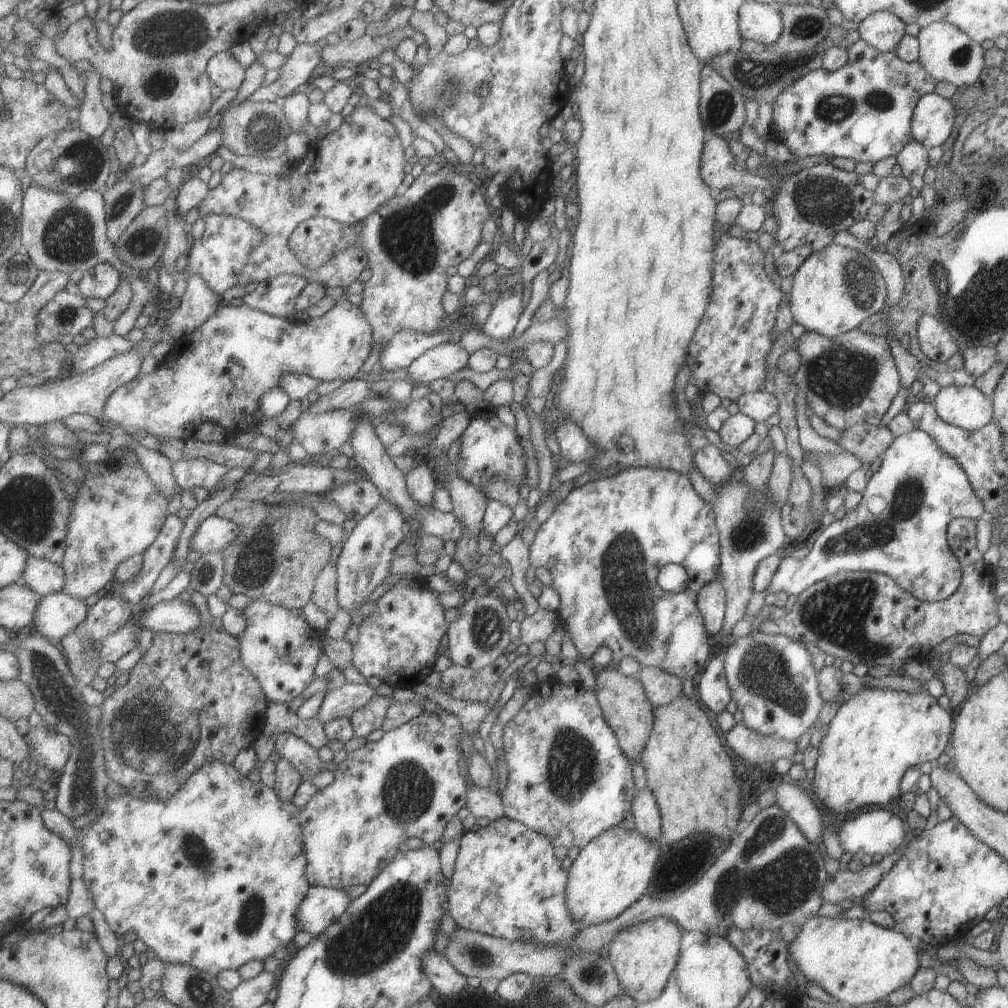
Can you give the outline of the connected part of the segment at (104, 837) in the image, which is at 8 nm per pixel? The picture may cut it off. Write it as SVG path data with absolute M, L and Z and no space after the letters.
M223 761L207 763L197 771L179 792L168 801L159 799L140 799L129 792L113 796L105 807L101 818L90 827L85 827L83 879L87 890L93 896L95 907L106 916L109 928L121 939L129 930L133 930L137 938L151 947L161 960L179 965L191 965L208 973L219 974L222 970L235 969L253 959L265 960L275 954L279 948L289 945L298 930L298 908L308 895L312 884L307 877L307 855L304 849L304 832L300 823L301 809L293 802L280 799L275 789L256 783L248 776L239 774L235 766Z

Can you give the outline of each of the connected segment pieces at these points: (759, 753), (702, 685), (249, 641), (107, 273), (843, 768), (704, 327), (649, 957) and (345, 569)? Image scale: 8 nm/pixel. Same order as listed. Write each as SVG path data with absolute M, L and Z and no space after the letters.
M741 721L725 731L726 746L735 754L745 758L749 764L763 766L766 762L781 757L791 758L795 743L777 737L758 735L750 731Z
M721 652L714 654L702 671L695 698L717 714L731 700Z
M257 599L249 601L243 614L246 626L240 634L242 660L260 680L270 702L293 702L315 678L325 677L334 668L325 654L321 631L307 624L301 610Z
M101 261L90 268L78 282L81 294L87 298L108 299L117 290L121 277L109 261Z
M879 688L856 692L853 698L840 704L818 744L812 792L823 806L842 819L857 813L859 809L883 808L888 802L896 803L902 795L900 780L905 770L913 765L919 766L926 760L935 763L942 753L948 751L951 722L950 710L939 707L936 699L927 692L913 694Z
M722 232L716 240L712 291L687 350L697 362L697 368L690 370L688 383L694 384L701 395L713 392L735 402L738 396L757 391L764 381L765 356L772 344L769 332L774 328L782 292L765 274L763 258L759 245L746 237L731 237Z
M657 917L632 924L614 936L608 945L607 959L623 993L627 993L637 1003L654 1001L662 993L669 975L675 968L682 931L672 919Z
M387 500L356 523L337 560L338 601L341 609L355 615L383 582L394 579L391 574L391 562L397 557L397 548L409 537L409 532L410 524L403 513Z

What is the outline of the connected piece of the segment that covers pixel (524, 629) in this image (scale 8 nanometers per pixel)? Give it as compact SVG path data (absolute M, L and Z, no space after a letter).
M537 608L531 616L520 617L520 638L518 643L529 645L535 641L545 642L555 632L559 623L554 611Z

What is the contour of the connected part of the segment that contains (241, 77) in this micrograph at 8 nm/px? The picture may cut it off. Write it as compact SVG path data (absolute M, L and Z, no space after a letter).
M232 49L217 53L208 62L207 74L215 84L215 91L240 89L246 79L246 68Z

